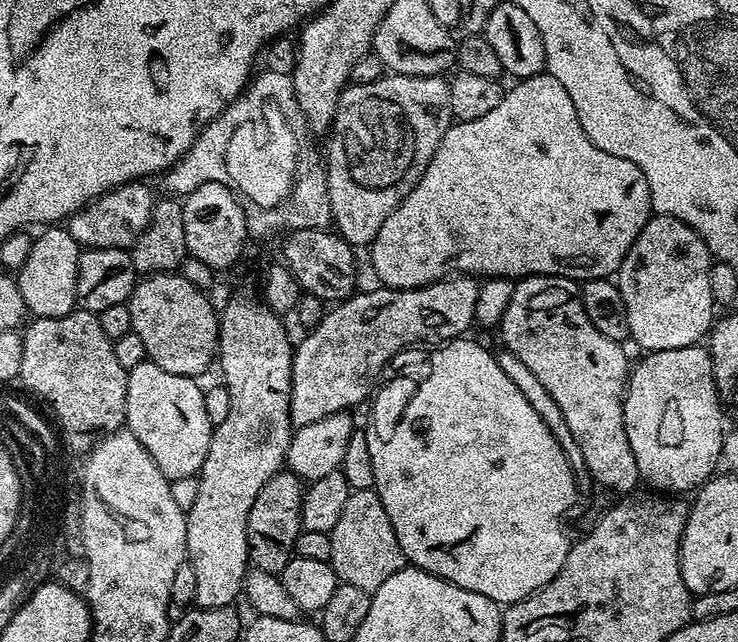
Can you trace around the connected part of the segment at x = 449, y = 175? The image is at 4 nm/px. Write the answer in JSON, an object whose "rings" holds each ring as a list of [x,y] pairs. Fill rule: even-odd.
{"rings":[[[547,74],[531,76],[525,80],[516,80],[513,88],[505,91],[502,102],[486,114],[486,118],[474,118],[474,122],[465,120],[453,123],[446,130],[434,158],[430,158],[430,166],[422,174],[422,178],[410,190],[410,194],[382,222],[378,234],[372,239],[372,268],[381,285],[386,288],[421,288],[436,280],[445,279],[453,273],[467,274],[473,278],[491,278],[506,276],[523,278],[526,276],[565,276],[567,280],[583,282],[585,280],[602,280],[615,277],[619,272],[630,246],[642,234],[650,217],[653,215],[650,186],[646,182],[646,174],[634,166],[634,162],[626,162],[626,158],[618,158],[614,154],[606,154],[606,150],[598,150],[590,138],[586,138],[586,130],[582,130],[582,122],[578,122],[578,110],[574,110],[574,102],[570,102],[570,94],[566,94],[566,86],[558,82],[558,78]]]}

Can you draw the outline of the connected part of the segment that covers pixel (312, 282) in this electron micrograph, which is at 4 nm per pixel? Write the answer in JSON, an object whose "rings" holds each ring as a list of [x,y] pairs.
{"rings":[[[325,228],[298,229],[285,235],[283,261],[294,274],[301,289],[326,304],[337,304],[355,293],[356,268],[353,247],[339,233]]]}

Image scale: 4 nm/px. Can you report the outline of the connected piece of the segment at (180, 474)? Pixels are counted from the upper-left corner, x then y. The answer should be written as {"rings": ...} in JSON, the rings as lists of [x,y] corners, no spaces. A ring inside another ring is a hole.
{"rings":[[[146,359],[128,369],[126,428],[138,438],[169,481],[196,476],[210,450],[213,424],[206,418],[204,388],[193,377],[170,374]]]}

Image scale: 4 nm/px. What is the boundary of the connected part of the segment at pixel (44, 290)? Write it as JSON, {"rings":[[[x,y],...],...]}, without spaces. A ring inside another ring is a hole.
{"rings":[[[48,226],[41,232],[44,233],[33,239],[25,264],[15,273],[16,285],[22,290],[22,302],[26,302],[33,317],[62,318],[76,308],[78,262],[82,249],[78,242],[74,242],[67,227]]]}

